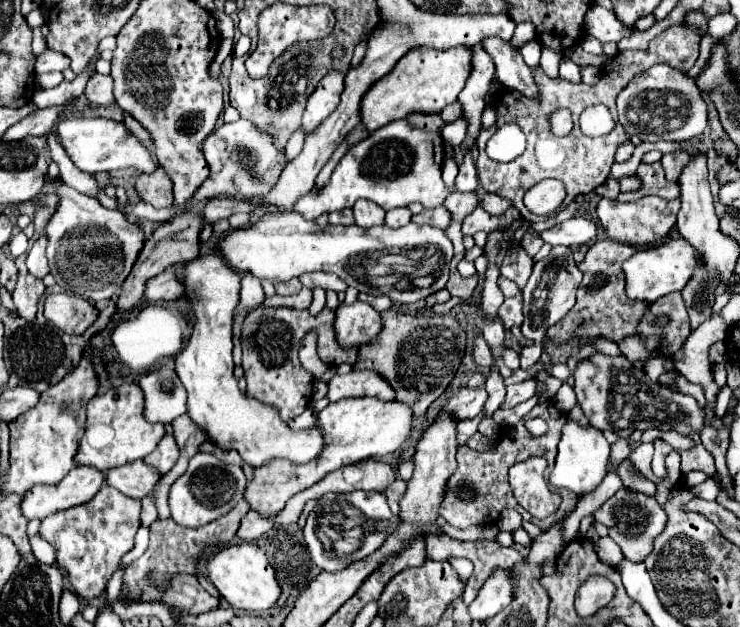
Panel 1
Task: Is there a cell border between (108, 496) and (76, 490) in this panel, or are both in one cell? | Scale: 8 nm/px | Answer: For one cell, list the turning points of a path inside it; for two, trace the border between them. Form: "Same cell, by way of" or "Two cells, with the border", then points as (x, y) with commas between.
Two cells, with the border (41, 520), (51, 516), (53, 513), (88, 503), (99, 493), (101, 487), (106, 484)

